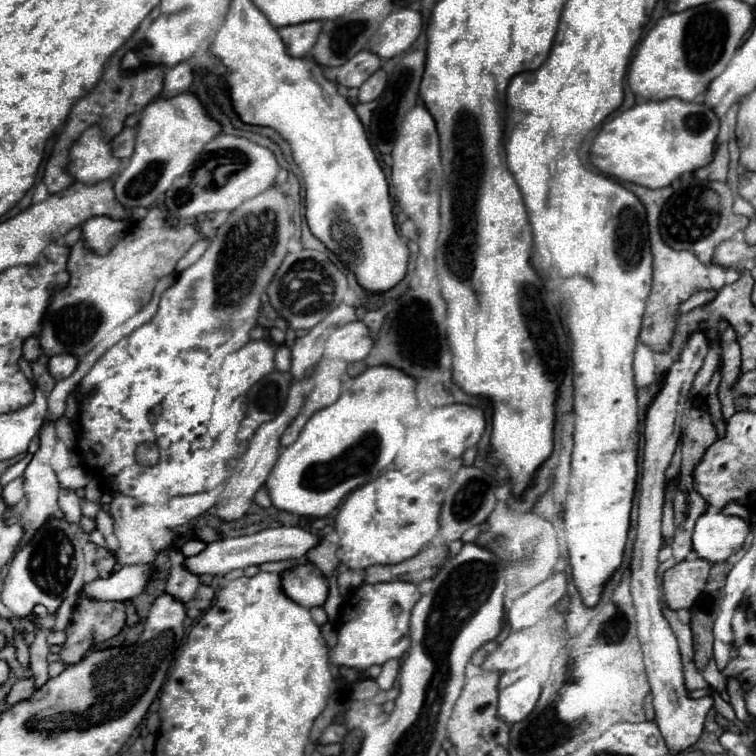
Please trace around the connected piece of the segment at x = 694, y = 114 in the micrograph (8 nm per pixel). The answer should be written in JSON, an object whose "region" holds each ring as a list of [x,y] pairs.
{"region":[[[678,98],[640,102],[602,126],[592,140],[590,162],[616,180],[642,184],[646,188],[664,188],[682,174],[710,164],[718,128],[720,122],[714,112],[700,102],[682,102]]]}

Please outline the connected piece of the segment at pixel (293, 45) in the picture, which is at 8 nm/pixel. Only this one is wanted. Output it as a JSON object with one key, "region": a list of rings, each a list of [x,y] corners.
{"region":[[[310,22],[310,24],[296,24],[290,28],[280,28],[280,38],[286,44],[286,50],[294,58],[306,58],[310,48],[318,40],[320,32],[320,22]]]}

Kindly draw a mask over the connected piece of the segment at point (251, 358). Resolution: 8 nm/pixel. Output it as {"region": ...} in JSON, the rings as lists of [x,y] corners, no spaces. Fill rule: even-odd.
{"region":[[[250,340],[240,350],[228,354],[218,376],[222,378],[218,396],[228,404],[234,398],[244,396],[250,386],[274,370],[274,354],[276,346],[272,346],[268,340]]]}

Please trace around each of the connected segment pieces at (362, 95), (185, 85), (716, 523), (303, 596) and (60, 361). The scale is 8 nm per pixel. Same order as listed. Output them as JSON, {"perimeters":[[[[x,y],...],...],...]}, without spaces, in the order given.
{"perimeters":[[[[380,68],[378,72],[374,72],[374,76],[370,76],[362,86],[360,86],[360,92],[358,92],[358,102],[372,102],[376,100],[382,90],[386,86],[386,72]]],[[[182,62],[182,64],[176,64],[174,68],[168,68],[164,72],[164,88],[160,92],[160,98],[172,98],[176,94],[182,94],[190,88],[192,84],[192,68]]],[[[704,512],[704,516],[696,520],[692,550],[712,564],[724,562],[742,548],[748,534],[750,526],[742,518],[726,516],[722,512]]],[[[296,564],[280,574],[282,592],[304,608],[322,606],[328,596],[326,578],[312,564]]],[[[58,354],[58,356],[52,356],[48,360],[48,372],[58,382],[58,380],[68,378],[76,370],[76,364],[78,364],[78,360],[74,356],[70,356],[70,354]]]]}

